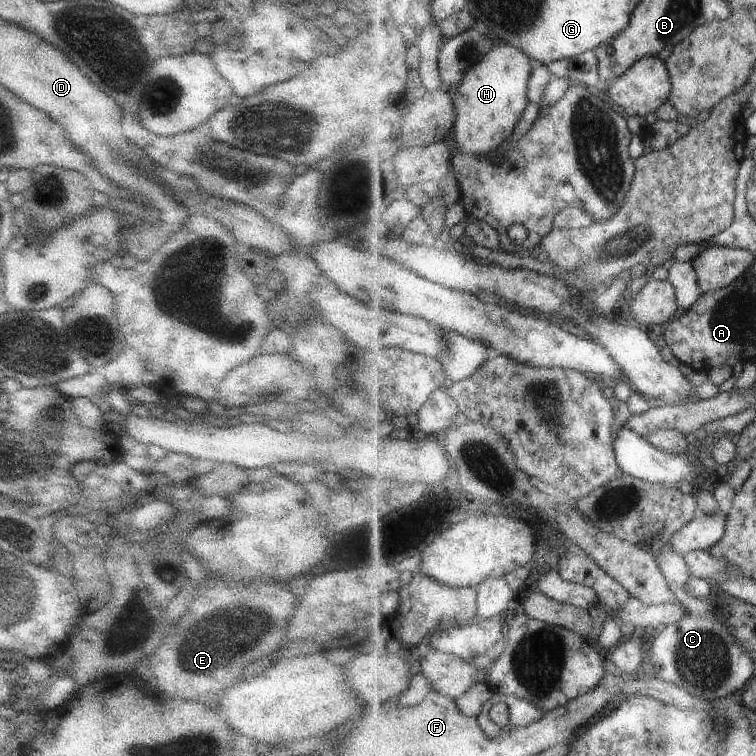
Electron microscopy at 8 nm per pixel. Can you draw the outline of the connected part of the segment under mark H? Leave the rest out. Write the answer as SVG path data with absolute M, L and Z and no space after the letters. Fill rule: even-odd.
M504 42L495 45L458 84L455 93L457 122L452 142L468 156L486 156L510 139L529 106L528 82L533 74L530 56Z

